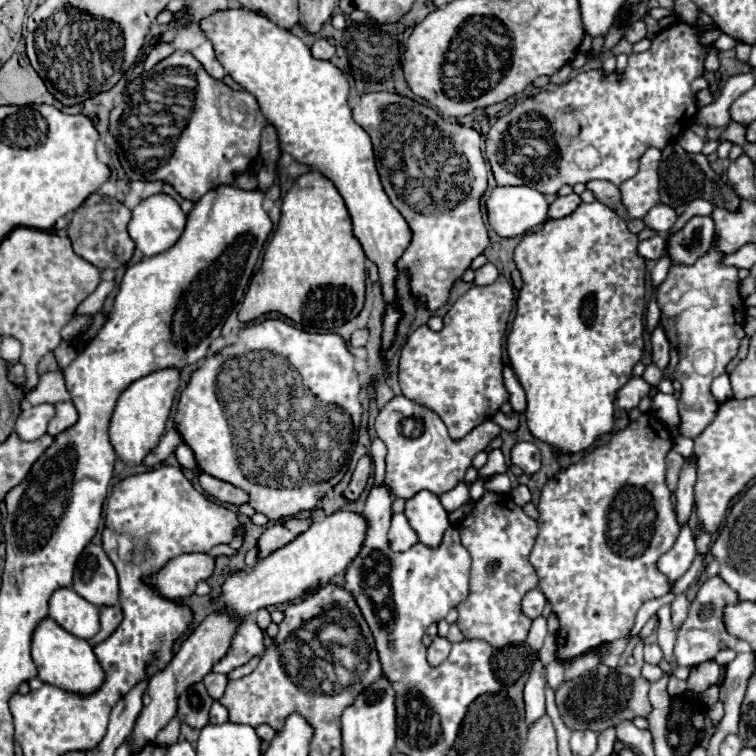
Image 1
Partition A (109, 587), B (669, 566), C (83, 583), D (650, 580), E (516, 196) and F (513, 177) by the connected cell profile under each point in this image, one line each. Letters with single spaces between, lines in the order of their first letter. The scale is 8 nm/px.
A C
B
D
E
F

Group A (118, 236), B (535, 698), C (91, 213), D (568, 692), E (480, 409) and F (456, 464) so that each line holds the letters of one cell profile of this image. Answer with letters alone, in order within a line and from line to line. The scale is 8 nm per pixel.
A C
B
D
E
F

